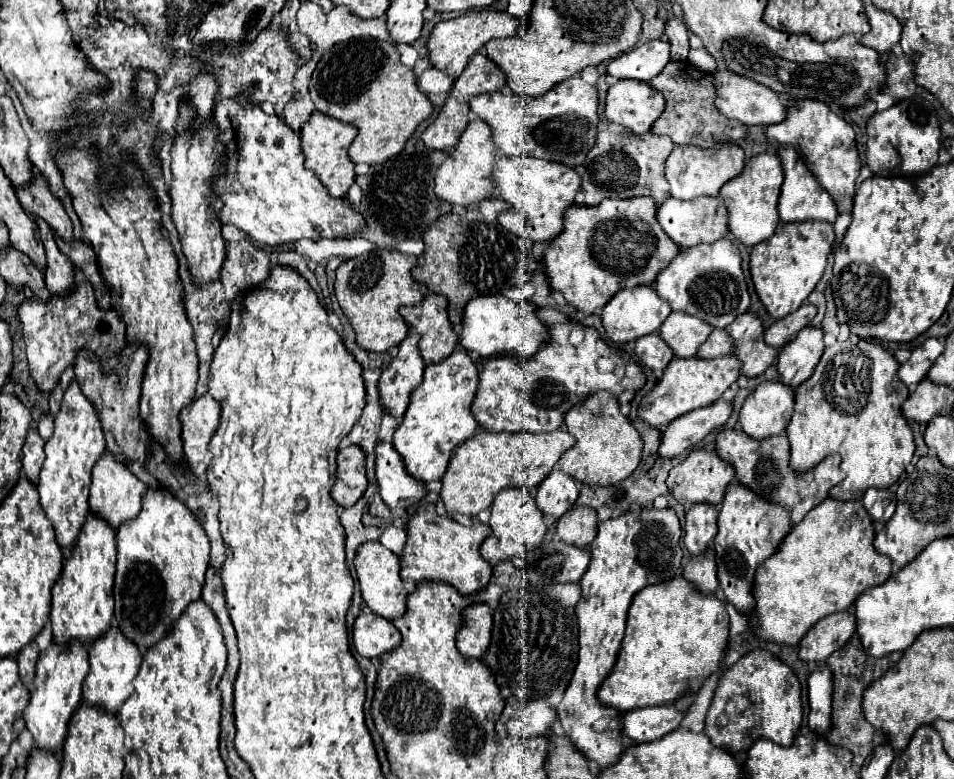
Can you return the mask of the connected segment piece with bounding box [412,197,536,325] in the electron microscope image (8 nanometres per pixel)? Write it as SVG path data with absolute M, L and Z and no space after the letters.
M490 197L466 207L466 213L440 215L422 235L424 253L420 255L412 277L448 299L448 317L452 325L462 321L462 305L466 305L470 297L496 295L524 285L536 271L532 241L504 229L496 221L496 215L504 209L510 209L506 201Z

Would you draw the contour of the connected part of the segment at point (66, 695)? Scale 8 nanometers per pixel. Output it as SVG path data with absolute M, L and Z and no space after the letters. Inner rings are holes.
M52 643L48 653L40 653L36 663L36 679L34 691L30 693L30 705L24 711L24 721L28 731L34 737L34 747L42 751L50 751L60 757L68 723L80 705L82 699L82 683L88 675L88 653L86 649L70 649L70 653L58 653L58 645Z

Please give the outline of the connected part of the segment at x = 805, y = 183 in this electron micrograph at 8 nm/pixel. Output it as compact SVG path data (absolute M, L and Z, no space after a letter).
M786 145L786 147L778 149L778 157L780 157L782 169L784 169L784 185L782 185L782 193L780 193L780 201L778 201L780 221L782 223L802 223L802 221L834 223L838 217L838 203L820 185L816 175L806 167L806 163L798 155L798 151L794 147Z

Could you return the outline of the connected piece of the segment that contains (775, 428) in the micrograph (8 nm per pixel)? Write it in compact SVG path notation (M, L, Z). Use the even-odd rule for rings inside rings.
M766 381L746 397L738 421L750 437L766 439L784 433L792 413L794 391L780 381Z

